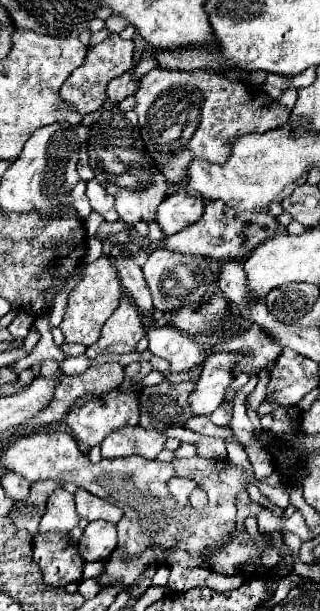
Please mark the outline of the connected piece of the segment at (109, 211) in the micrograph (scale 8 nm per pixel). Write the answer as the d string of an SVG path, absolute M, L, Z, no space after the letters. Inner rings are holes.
M93 178L87 182L87 198L89 198L89 204L95 212L99 212L107 222L117 222L119 216L115 212L115 204L113 204L113 196L109 196L105 192L105 188Z

